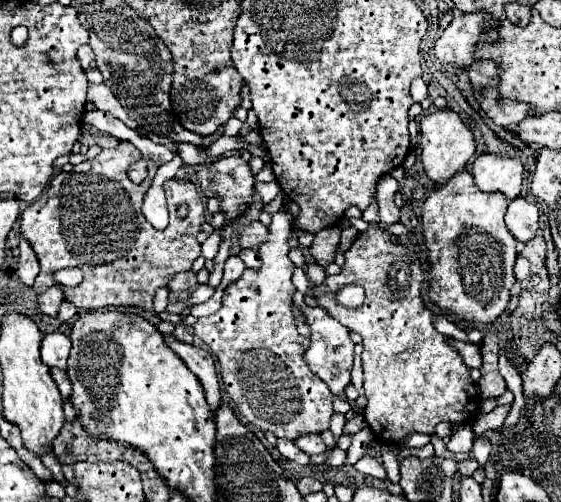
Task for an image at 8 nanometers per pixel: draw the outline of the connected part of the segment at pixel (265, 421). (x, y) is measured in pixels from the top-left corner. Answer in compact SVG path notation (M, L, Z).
M277 210L273 214L273 222L269 226L269 240L261 244L261 268L247 268L237 282L233 282L223 294L223 306L217 314L199 318L193 326L193 334L203 340L209 350L217 356L221 364L223 386L231 398L235 412L239 412L247 422L261 428L263 432L273 432L277 438L295 440L299 434L307 432L323 432L329 430L329 418L333 414L333 394L317 378L305 364L303 354L309 346L309 338L297 332L297 324L293 318L293 294L295 286L291 282L295 264L289 260L289 244L287 238L293 230L293 216L287 210Z

